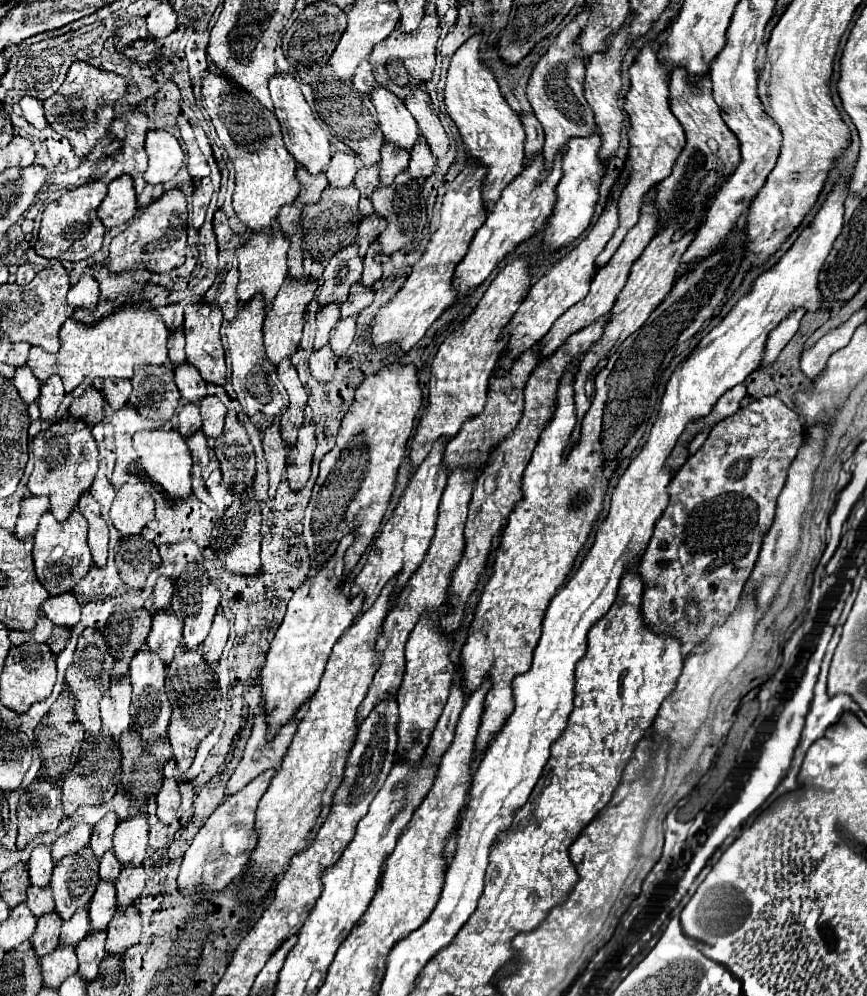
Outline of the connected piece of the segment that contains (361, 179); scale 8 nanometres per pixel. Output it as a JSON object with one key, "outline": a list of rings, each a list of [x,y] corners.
{"outline":[[[371,166],[371,168],[361,168],[355,176],[357,190],[361,192],[363,198],[369,198],[373,194],[373,190],[379,186],[379,166]]]}

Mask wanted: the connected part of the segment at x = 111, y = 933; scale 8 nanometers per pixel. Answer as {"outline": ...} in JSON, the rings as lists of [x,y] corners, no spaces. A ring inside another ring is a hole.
{"outline":[[[135,908],[117,912],[107,928],[105,952],[123,956],[131,946],[137,944],[139,934],[141,934],[141,920],[139,920],[139,912]]]}

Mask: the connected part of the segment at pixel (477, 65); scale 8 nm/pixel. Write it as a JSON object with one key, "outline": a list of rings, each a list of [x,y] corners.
{"outline":[[[479,32],[479,34],[473,34],[467,42],[463,42],[457,48],[447,70],[447,84],[445,84],[443,96],[445,96],[447,112],[461,132],[469,158],[489,168],[483,182],[483,202],[489,208],[497,202],[501,190],[523,168],[525,130],[519,114],[503,98],[495,78],[495,70],[481,56],[481,40],[483,40],[483,34]]]}

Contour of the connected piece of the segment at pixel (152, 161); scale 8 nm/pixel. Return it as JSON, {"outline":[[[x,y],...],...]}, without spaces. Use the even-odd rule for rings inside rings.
{"outline":[[[149,130],[145,150],[149,154],[149,168],[145,172],[145,182],[149,184],[161,184],[171,180],[185,160],[185,152],[179,140],[167,130]]]}

